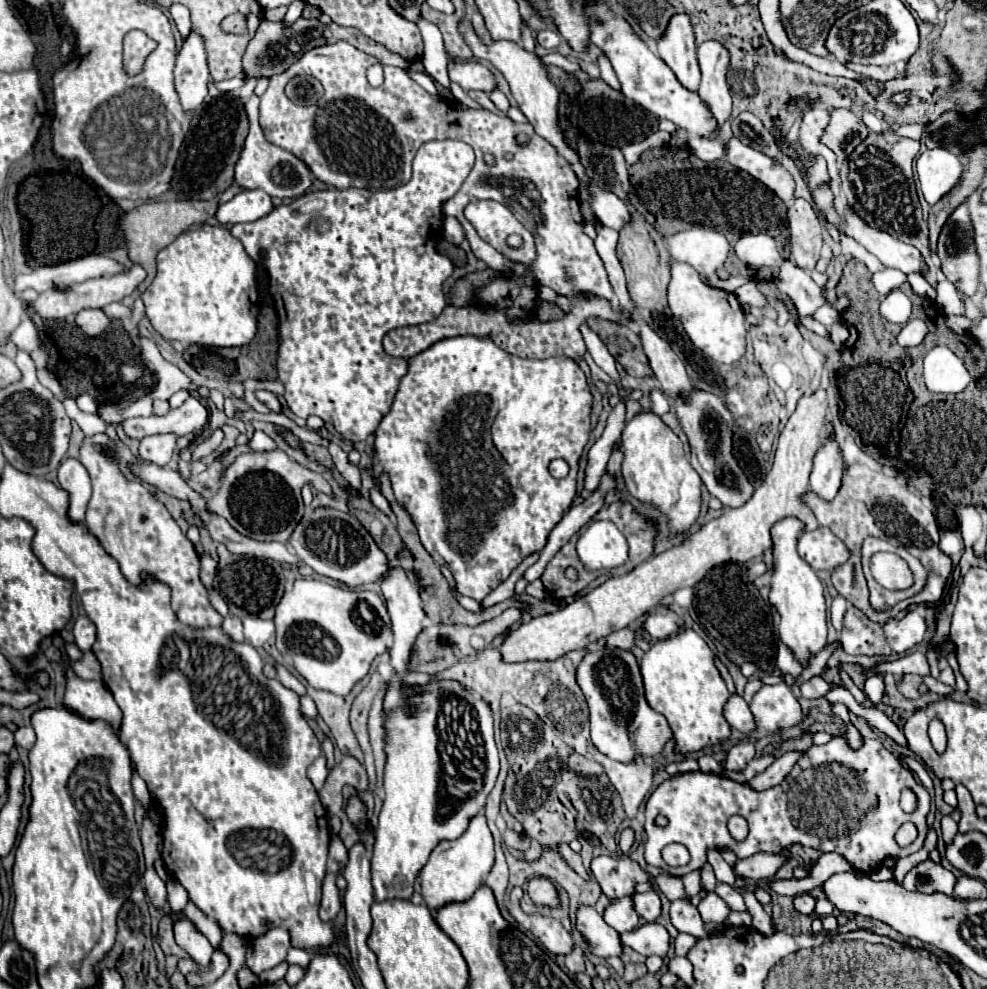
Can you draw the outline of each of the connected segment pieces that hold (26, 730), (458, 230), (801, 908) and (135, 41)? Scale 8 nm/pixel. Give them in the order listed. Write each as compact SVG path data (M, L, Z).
M19 727L15 731L15 745L23 747L23 749L31 749L35 743L35 731L33 727Z
M445 217L443 219L443 235L449 243L453 245L461 245L465 241L463 237L463 227L459 225L459 221L455 217Z
M809 893L797 895L793 903L795 903L795 909L797 909L799 913L805 913L805 915L811 915L813 909L815 909L815 899L813 899Z
M131 31L125 35L123 41L123 55L125 55L125 71L135 75L141 71L145 57L155 49L155 41L151 41L141 31Z

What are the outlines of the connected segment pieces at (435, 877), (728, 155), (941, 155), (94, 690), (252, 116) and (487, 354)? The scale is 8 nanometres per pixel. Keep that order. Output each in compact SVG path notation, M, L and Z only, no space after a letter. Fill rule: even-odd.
M483 813L471 817L469 827L465 833L457 839L451 841L439 841L439 845L431 851L429 861L421 869L421 879L423 879L423 897L429 905L429 909L437 909L445 903L451 901L465 901L469 899L477 887L485 881L485 875L489 873L493 865L493 837L487 827L487 819Z
M731 137L725 143L725 159L733 167L747 171L751 177L759 179L763 185L767 185L783 201L791 201L795 197L793 179L783 169L783 165L779 161L773 161L771 157L743 145L739 139Z
M943 147L927 149L917 159L917 175L921 183L923 197L929 205L935 205L961 177L961 163L957 155Z
M67 667L67 691L63 703L87 717L87 719L105 719L115 727L121 725L121 709L117 707L111 691L103 681L81 681Z
M257 95L249 97L249 103L245 105L245 109L247 109L251 127L249 127L249 135L245 139L243 153L241 153L237 167L235 167L235 181L239 185L243 185L245 189L263 189L271 197L281 197L281 199L301 197L313 183L311 169L307 169L307 163L299 161L299 157L295 157L293 153L279 149L277 145L271 145L263 137L263 131L257 121L257 115L259 115L259 97Z
M451 337L437 341L417 357L409 359L409 371L401 379L397 395L393 399L393 405L389 413L381 419L377 431L375 431L375 453L381 461L381 467L389 473L393 491L397 501L411 513L421 543L427 549L427 553L433 557L433 561L439 567L447 567L455 579L455 591L459 595L473 597L477 601L483 601L499 583L503 583L511 571L531 553L541 551L547 543L547 537L551 529L561 521L563 513L569 509L575 497L575 479L579 471L579 457L585 449L585 443L589 439L589 413L591 413L591 389L585 381L585 373L575 361L569 361L565 357L551 357L547 361L531 361L521 359L517 355L511 355L503 349L499 349L491 339L479 339L479 337ZM557 457L563 457L569 463L569 475L565 479L555 479L549 473L549 463Z

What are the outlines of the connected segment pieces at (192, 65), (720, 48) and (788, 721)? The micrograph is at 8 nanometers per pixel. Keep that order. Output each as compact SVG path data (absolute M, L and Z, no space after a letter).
M191 29L183 41L175 65L175 89L185 111L195 111L203 103L207 97L207 83L209 69L203 37Z
M703 41L697 49L697 61L701 67L699 95L709 103L715 119L723 125L731 115L731 87L727 83L729 73L729 49L721 41Z
M785 683L763 685L753 695L753 701L749 707L757 727L771 733L795 727L803 719L799 701L791 693L789 685Z

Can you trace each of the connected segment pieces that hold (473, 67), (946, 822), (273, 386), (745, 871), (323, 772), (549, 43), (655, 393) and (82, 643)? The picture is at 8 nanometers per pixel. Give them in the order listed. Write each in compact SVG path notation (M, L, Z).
M449 61L451 81L459 83L463 89L479 89L491 93L497 89L495 75L481 61Z
M949 815L947 817L943 817L943 821L941 821L941 833L943 833L943 843L945 845L951 845L951 841L955 839L955 835L958 832L958 823L955 823Z
M259 381L259 383L257 383L257 389L271 391L271 393L275 393L275 395L279 395L279 397L285 395L285 387L283 387L281 381Z
M783 851L779 853L757 853L747 859L737 861L735 873L739 873L745 879L759 881L759 879L769 879L773 877L783 865L787 863L787 857Z
M321 755L321 757L311 765L311 769L309 769L309 779L311 779L311 783L315 785L316 790L319 790L322 787L327 779L327 775L329 775L326 764L326 757Z
M543 29L537 33L537 43L545 49L555 49L561 43L561 35L553 29Z
M653 389L653 391L649 393L649 399L651 399L651 411L653 411L655 415L663 415L663 413L669 411L669 401L665 399L665 395L663 395L659 389Z
M77 615L75 625L73 625L73 637L75 643L81 651L89 651L91 645L95 643L95 625L91 623L91 619L87 615Z

